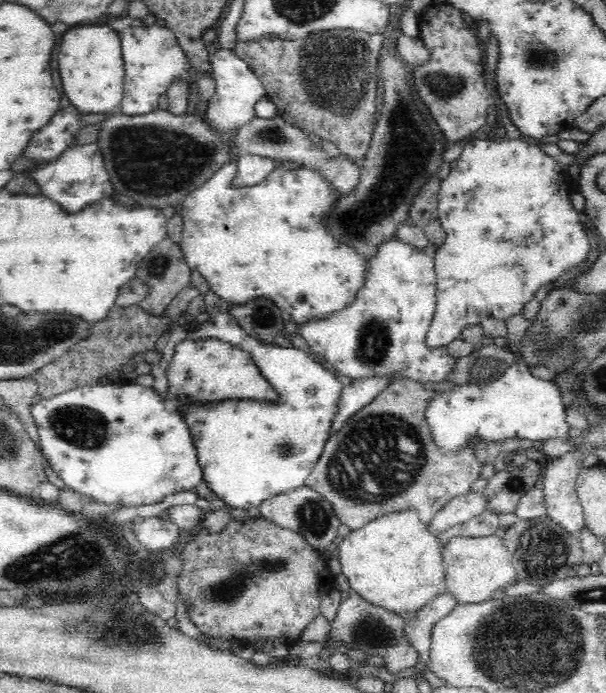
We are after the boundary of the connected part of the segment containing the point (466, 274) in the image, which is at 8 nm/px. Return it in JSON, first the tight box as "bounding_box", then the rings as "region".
{"bounding_box":[426,137,590,347],"region":[[[527,137],[523,141],[520,139],[492,138],[482,140],[476,138],[467,139],[466,146],[460,159],[456,161],[455,169],[452,169],[447,178],[441,182],[438,193],[437,211],[439,214],[442,228],[446,233],[445,241],[439,246],[433,257],[435,262],[436,281],[436,312],[434,318],[426,332],[426,345],[437,347],[448,345],[456,340],[462,334],[462,330],[466,326],[476,325],[486,320],[486,318],[507,319],[510,316],[522,313],[522,308],[536,296],[536,292],[548,284],[548,282],[556,281],[562,274],[570,272],[570,270],[578,270],[580,264],[588,258],[590,252],[590,241],[588,240],[588,229],[580,222],[580,213],[572,206],[570,201],[571,187],[568,184],[567,170],[560,166],[554,158],[548,156],[540,150],[536,144],[528,144]]]}

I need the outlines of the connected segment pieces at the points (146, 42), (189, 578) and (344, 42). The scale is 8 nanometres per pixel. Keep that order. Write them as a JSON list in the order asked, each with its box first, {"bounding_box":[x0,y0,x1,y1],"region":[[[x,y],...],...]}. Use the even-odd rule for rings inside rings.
[{"bounding_box":[119,26,196,115],"region":[[[128,26],[121,36],[121,50],[125,64],[125,82],[123,99],[119,112],[128,115],[142,115],[158,109],[158,98],[167,94],[167,90],[177,79],[190,84],[196,73],[186,57],[172,30],[164,26]]]},{"bounding_box":[177,515,328,649],"region":[[[260,515],[253,516],[249,520],[231,520],[228,522],[218,534],[211,534],[206,528],[202,527],[200,524],[195,533],[192,535],[192,540],[186,543],[184,548],[182,548],[181,557],[184,564],[182,564],[182,572],[177,579],[178,595],[182,598],[182,602],[186,605],[187,614],[191,622],[198,627],[198,630],[204,635],[211,636],[212,638],[220,638],[226,641],[231,640],[241,640],[250,643],[256,643],[257,641],[269,642],[269,641],[280,641],[284,644],[288,644],[295,649],[301,643],[301,637],[304,630],[308,628],[310,622],[320,616],[320,602],[322,602],[323,594],[322,583],[325,580],[325,576],[320,574],[324,572],[327,568],[328,559],[323,557],[321,551],[317,550],[315,547],[310,545],[304,538],[302,534],[295,532],[294,530],[282,528],[265,520]]]},{"bounding_box":[234,29,384,166],"region":[[[349,29],[323,31],[306,39],[285,40],[263,37],[256,41],[240,42],[234,52],[250,65],[250,69],[265,87],[266,97],[276,104],[277,115],[294,125],[306,135],[311,132],[331,140],[341,155],[361,166],[370,150],[376,114],[376,92],[380,80],[378,68],[384,34],[369,34]]]}]

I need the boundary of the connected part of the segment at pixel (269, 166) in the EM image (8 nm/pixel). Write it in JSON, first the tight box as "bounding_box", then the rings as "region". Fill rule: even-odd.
{"bounding_box":[232,154,279,187],"region":[[[246,154],[237,158],[238,170],[232,185],[234,187],[260,185],[269,178],[269,174],[272,174],[278,165],[279,163],[272,159],[263,158],[258,154]]]}

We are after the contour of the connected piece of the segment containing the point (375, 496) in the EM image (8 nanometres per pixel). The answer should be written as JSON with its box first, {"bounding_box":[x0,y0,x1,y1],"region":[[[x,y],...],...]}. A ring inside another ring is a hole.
{"bounding_box":[304,378,483,530],"region":[[[409,378],[392,381],[370,404],[363,406],[346,419],[346,422],[343,422],[343,425],[329,436],[320,460],[304,484],[314,487],[314,490],[322,494],[333,505],[341,523],[351,530],[363,528],[366,524],[386,514],[412,509],[418,510],[423,524],[430,525],[433,517],[450,500],[457,496],[470,495],[470,488],[474,481],[478,480],[483,466],[476,459],[472,447],[464,447],[458,454],[444,454],[436,446],[430,427],[426,423],[424,412],[430,400],[442,392],[454,390],[454,386],[454,382],[450,381],[438,382],[438,384],[422,384]]]}

